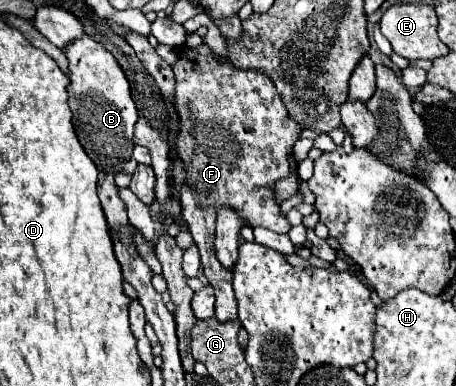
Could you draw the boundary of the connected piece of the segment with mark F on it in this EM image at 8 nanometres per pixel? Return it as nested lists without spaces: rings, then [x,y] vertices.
[[[208,45],[184,47],[178,53],[174,69],[174,107],[178,111],[180,129],[176,137],[176,153],[184,163],[186,183],[194,189],[200,207],[214,207],[216,211],[226,207],[238,213],[238,217],[250,227],[266,227],[276,233],[288,233],[290,223],[280,211],[274,187],[280,179],[292,173],[290,155],[294,143],[300,139],[302,125],[296,123],[284,107],[276,87],[256,69],[236,69],[226,61],[220,61]]]

